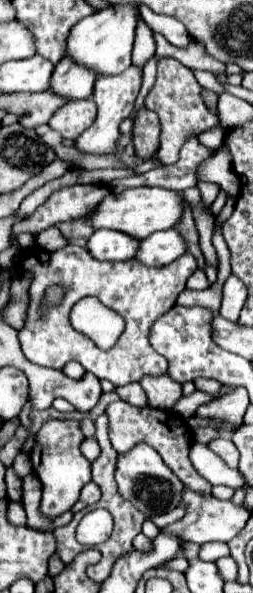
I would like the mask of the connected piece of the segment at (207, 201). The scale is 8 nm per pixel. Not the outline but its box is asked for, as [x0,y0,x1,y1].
[197,182,220,214]

